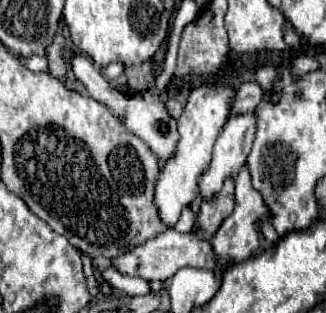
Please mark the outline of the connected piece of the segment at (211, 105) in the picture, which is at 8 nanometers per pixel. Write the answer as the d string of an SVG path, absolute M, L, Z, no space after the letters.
M220 82L216 86L200 86L190 92L184 114L178 118L178 132L180 132L178 152L174 158L168 160L156 184L156 204L158 204L164 224L174 226L178 222L178 212L196 198L198 178L210 166L214 142L230 118L230 108L232 108L234 98L236 98L236 86L220 84Z

